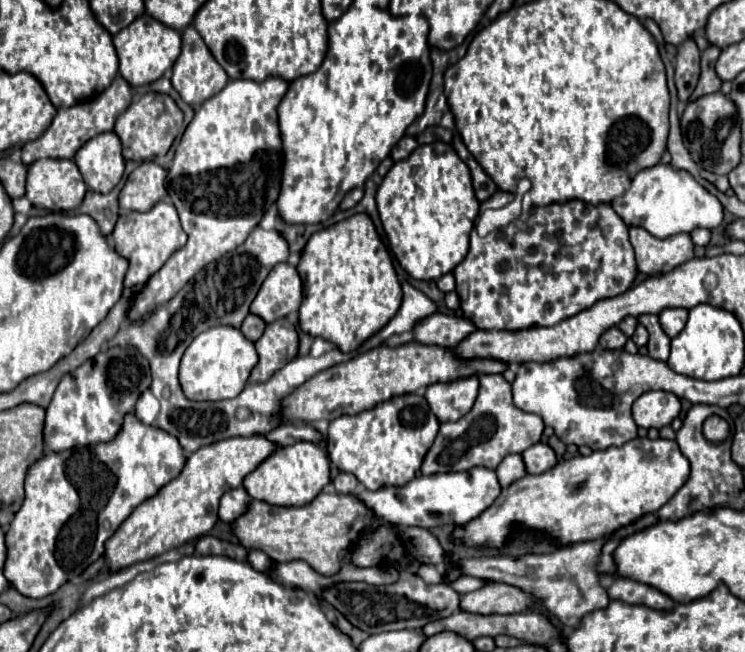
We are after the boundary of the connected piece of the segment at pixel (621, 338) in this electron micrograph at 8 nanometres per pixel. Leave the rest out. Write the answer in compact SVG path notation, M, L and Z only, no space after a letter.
M613 326L613 328L609 328L609 330L601 336L597 350L601 350L601 352L605 352L605 350L621 350L621 348L625 346L625 342L627 342L627 336L625 336L619 328Z

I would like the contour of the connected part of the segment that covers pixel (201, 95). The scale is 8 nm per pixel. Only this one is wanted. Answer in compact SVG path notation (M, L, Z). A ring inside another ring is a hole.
M189 24L183 30L183 46L181 46L181 54L173 66L173 76L171 76L171 84L173 88L179 92L181 100L191 104L191 106L199 106L205 100L209 100L213 94L221 92L227 84L229 76L225 74L225 70L217 64L217 60L211 56L209 48L205 46L203 38L197 34L197 30Z

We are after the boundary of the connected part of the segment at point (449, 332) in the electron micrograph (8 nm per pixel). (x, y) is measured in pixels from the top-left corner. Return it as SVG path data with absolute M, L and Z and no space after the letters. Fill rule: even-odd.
M437 312L417 322L413 332L415 332L415 340L421 344L437 344L437 346L453 348L457 346L457 342L461 342L461 338L473 334L473 330L477 330L477 326L471 320Z

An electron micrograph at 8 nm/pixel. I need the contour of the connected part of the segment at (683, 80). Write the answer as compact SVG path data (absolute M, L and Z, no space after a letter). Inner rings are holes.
M687 38L677 46L675 54L675 84L679 92L679 100L685 104L693 94L699 80L699 48L693 38Z

